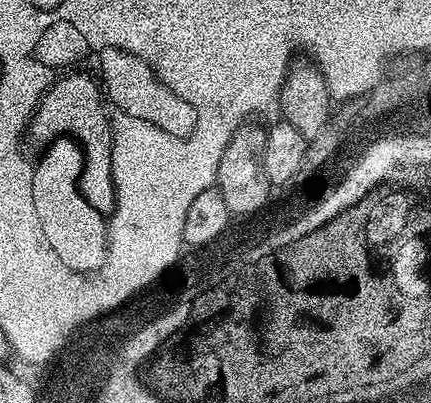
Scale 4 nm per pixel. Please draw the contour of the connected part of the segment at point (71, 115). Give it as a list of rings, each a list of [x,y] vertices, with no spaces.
[[[73,75],[66,79],[66,83],[58,84],[46,97],[41,111],[38,111],[38,119],[34,119],[34,135],[38,135],[38,139],[50,139],[50,135],[58,131],[74,131],[74,135],[78,135],[78,139],[86,144],[89,162],[85,174],[91,181],[110,181],[114,178],[114,171],[112,159],[106,156],[112,149],[107,140],[109,123],[108,115],[99,100],[102,90],[95,90],[98,82],[97,78],[89,75]]]

